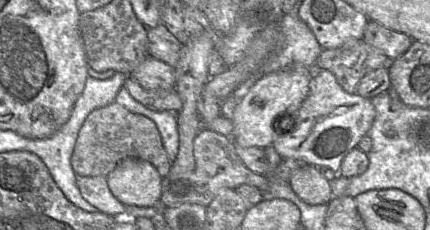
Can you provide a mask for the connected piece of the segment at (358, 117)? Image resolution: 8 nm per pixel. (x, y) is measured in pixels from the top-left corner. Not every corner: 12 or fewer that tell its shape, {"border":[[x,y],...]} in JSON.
{"border":[[316,69],[272,146],[341,177],[368,135],[370,99]]}

